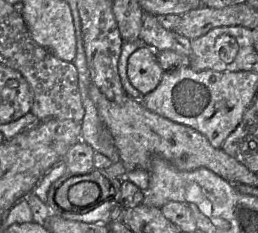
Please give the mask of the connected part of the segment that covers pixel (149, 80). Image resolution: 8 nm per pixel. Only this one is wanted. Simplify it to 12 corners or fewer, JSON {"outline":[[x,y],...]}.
{"outline":[[150,47],[128,59],[128,78],[143,95],[164,72]]}

